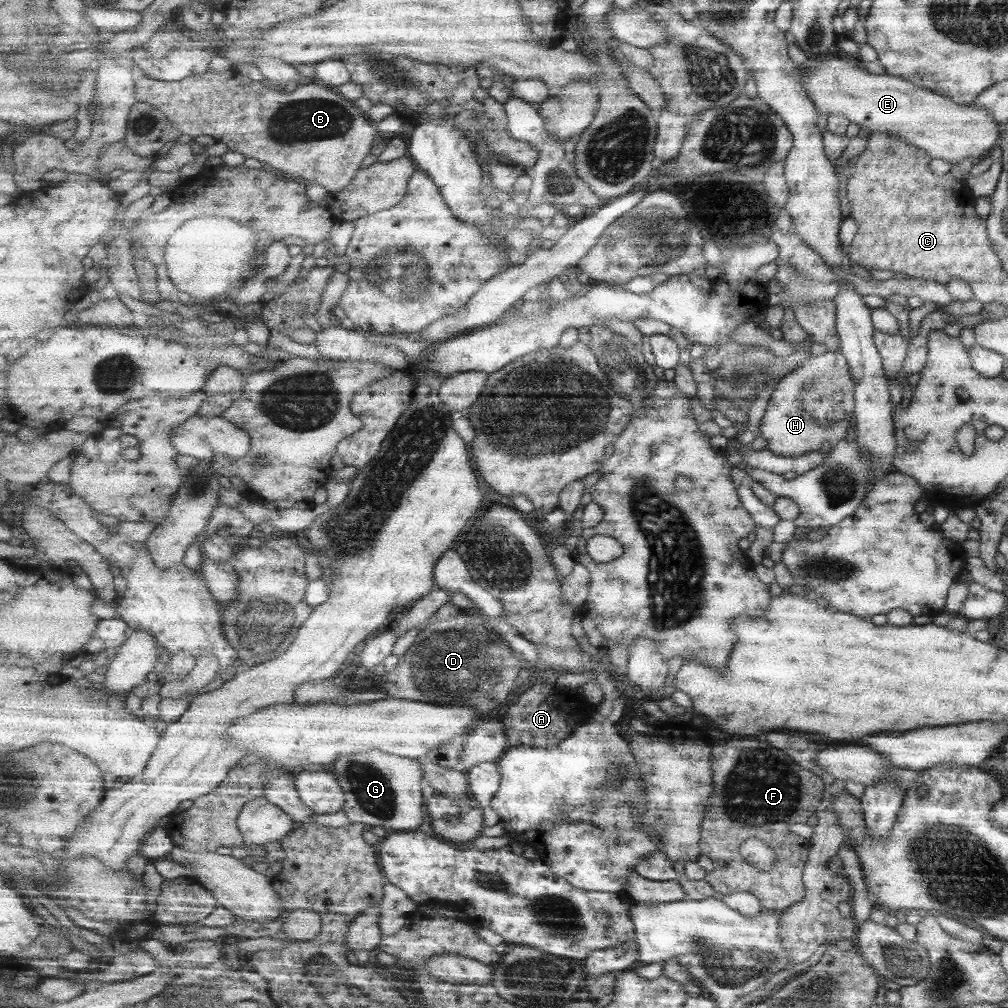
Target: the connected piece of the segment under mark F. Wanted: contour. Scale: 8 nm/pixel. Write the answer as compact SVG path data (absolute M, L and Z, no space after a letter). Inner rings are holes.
M731 740L727 744L715 744L713 748L712 769L714 772L714 787L712 805L708 808L702 824L702 852L709 857L714 869L707 873L706 879L716 892L723 895L732 892L748 892L759 898L763 910L783 912L790 906L804 900L806 885L804 872L810 855L809 839L797 836L791 832L790 826L795 823L805 823L817 812L822 804L826 785L823 780L811 772L795 764L785 752L769 746L759 740ZM749 839L765 841L776 852L774 867L765 872L749 864L745 856L739 856L739 846Z

